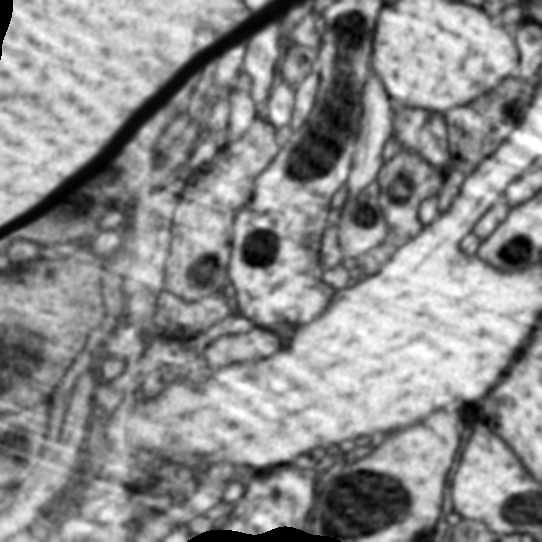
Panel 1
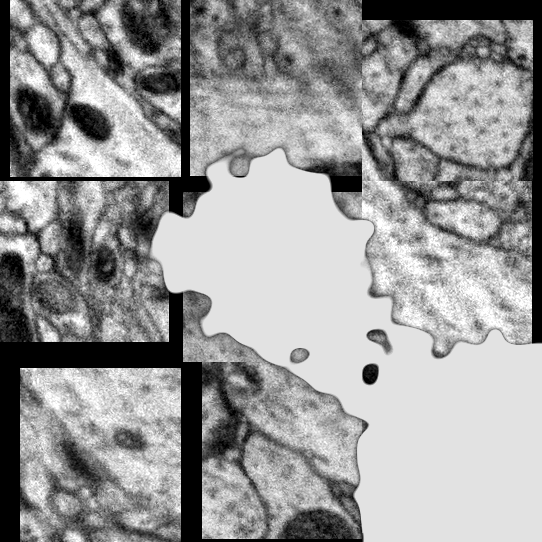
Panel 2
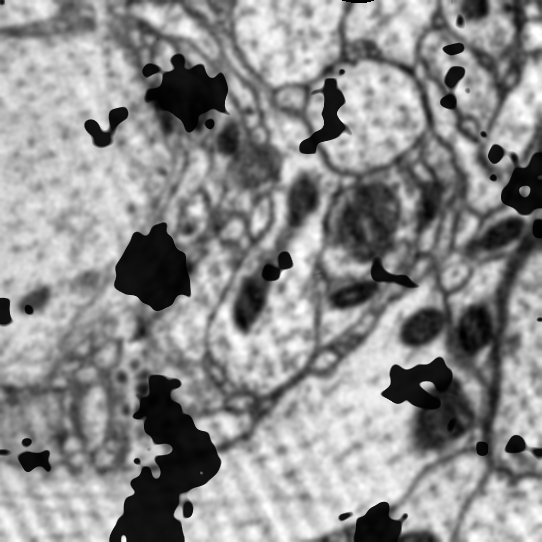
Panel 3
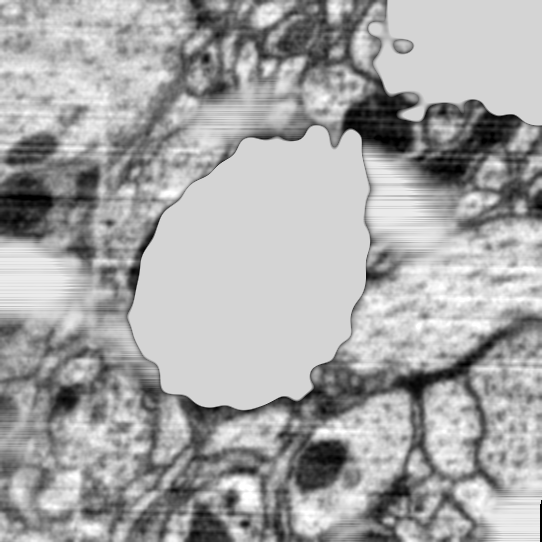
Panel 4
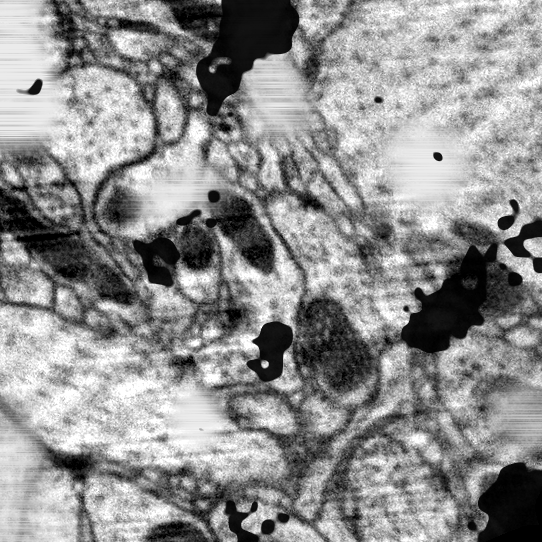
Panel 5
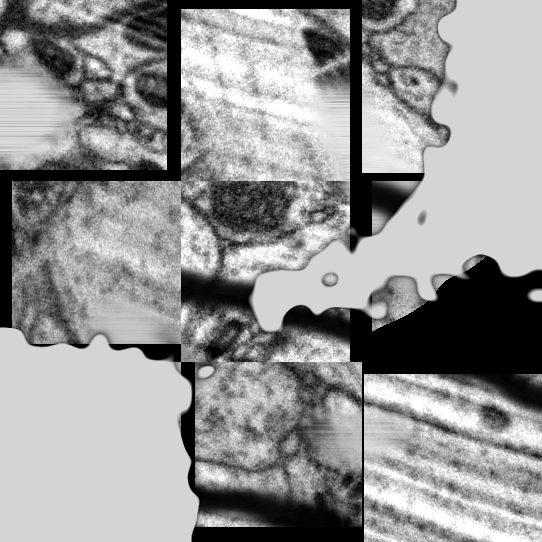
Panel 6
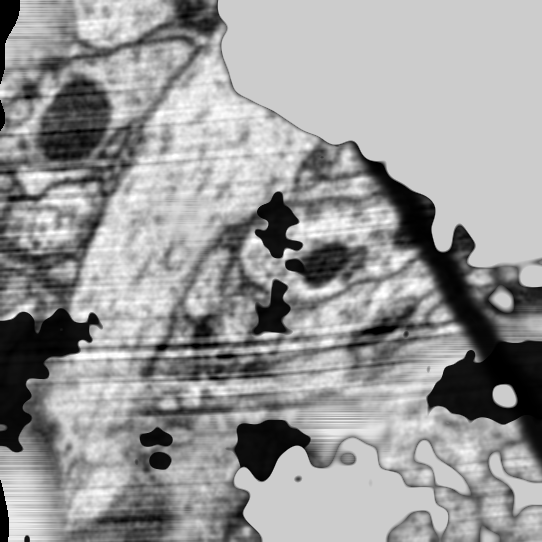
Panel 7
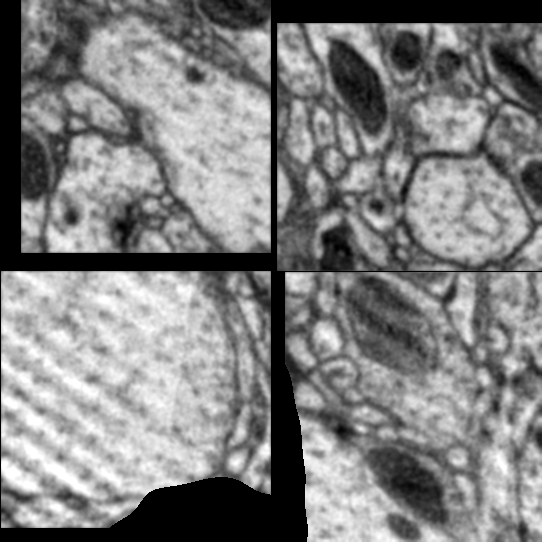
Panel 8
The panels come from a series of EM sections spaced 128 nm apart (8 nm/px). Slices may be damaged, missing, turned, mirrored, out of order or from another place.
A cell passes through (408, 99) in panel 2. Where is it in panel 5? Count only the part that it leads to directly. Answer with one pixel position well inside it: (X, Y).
(139, 46)

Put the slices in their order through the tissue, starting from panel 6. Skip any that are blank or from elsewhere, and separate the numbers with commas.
6, 3, 2, 7, 1, 8, 5, 4

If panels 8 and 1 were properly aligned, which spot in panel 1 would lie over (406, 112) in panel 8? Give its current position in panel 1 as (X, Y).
(368, 138)

